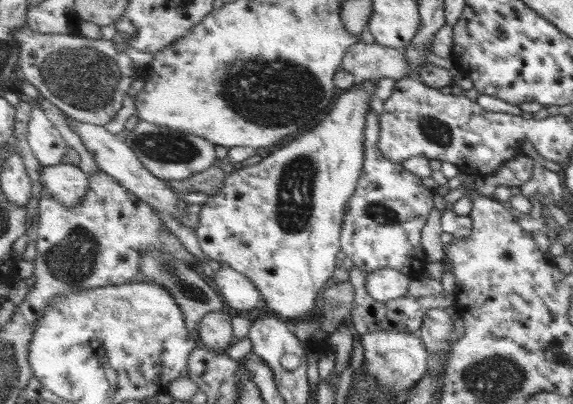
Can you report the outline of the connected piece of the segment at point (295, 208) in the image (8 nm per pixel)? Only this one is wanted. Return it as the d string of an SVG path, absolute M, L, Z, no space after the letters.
M362 81L362 89L358 91L342 91L334 111L322 125L284 149L268 153L268 157L264 155L258 165L234 167L234 171L224 177L224 187L202 205L196 237L204 255L216 263L228 263L250 277L266 299L266 307L280 313L278 317L288 321L290 327L318 317L316 307L324 285L334 277L336 267L340 267L338 253L342 251L344 209L362 169L362 125L368 109L366 93L370 91L374 91L374 81Z

